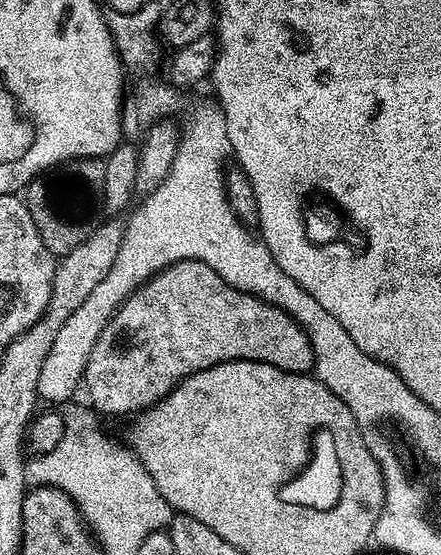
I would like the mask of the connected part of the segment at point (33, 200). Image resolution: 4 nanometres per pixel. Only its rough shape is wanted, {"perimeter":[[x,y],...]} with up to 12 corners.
{"perimeter":[[103,159],[67,160],[22,199],[52,256],[101,223]]}

